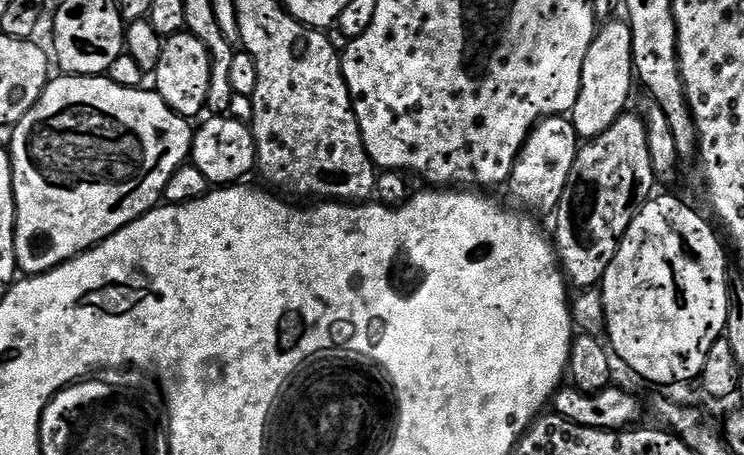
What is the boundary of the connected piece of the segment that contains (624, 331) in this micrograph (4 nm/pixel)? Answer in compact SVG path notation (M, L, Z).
M653 195L640 207L640 213L630 222L626 234L620 240L618 250L614 254L614 262L606 270L602 281L604 293L604 326L606 329L606 340L610 345L610 352L617 361L620 360L636 376L649 380L652 384L684 384L687 380L699 381L702 374L702 366L706 366L706 354L710 354L710 346L718 342L724 334L726 326L726 310L728 309L728 256L724 253L725 241L716 237L717 229L707 224L690 205L676 196Z

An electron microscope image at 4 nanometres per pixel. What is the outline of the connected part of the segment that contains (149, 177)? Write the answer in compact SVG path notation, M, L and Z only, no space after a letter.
M60 74L49 79L44 93L17 124L14 125L13 142L10 147L12 157L12 185L14 186L14 202L16 203L16 267L21 273L29 276L40 276L43 272L62 266L75 256L88 252L91 248L110 238L118 230L122 230L130 222L152 211L163 201L166 182L174 178L177 170L186 163L192 154L193 125L185 117L179 116L155 90L147 87L127 88L118 86L118 82L102 76L69 76Z

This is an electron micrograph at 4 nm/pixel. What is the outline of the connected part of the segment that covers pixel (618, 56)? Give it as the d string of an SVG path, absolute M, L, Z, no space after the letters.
M613 18L597 27L596 37L590 42L590 50L586 54L586 62L582 62L578 102L574 102L570 113L577 137L589 141L598 134L610 130L610 126L614 126L616 119L624 115L629 107L628 99L632 96L632 84L634 88L632 31L623 19Z

